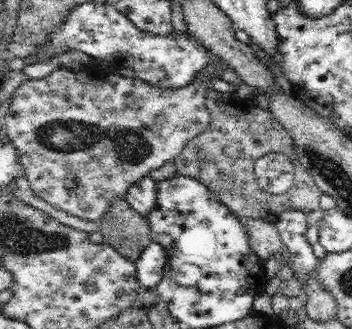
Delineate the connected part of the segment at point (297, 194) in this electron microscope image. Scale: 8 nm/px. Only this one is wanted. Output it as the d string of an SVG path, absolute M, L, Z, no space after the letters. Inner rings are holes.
M211 89L206 94L206 105L211 115L210 127L189 140L181 154L173 160L179 175L196 178L205 184L229 211L243 219L277 217L291 210L305 213L320 210L321 189L300 163L289 131L271 111L261 109L252 98L237 97L237 91L219 92ZM272 153L287 154L295 167L293 184L284 194L265 192L254 173L256 160Z

